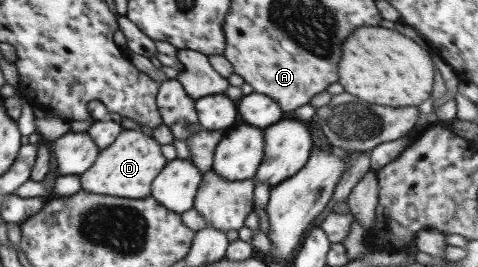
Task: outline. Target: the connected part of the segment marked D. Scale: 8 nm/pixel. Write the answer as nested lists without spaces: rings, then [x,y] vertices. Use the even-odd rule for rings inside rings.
[[[122,129],[110,147],[98,153],[92,167],[80,175],[80,187],[88,193],[142,199],[150,196],[152,180],[164,167],[165,162],[160,154],[160,144],[152,136],[136,130]]]

